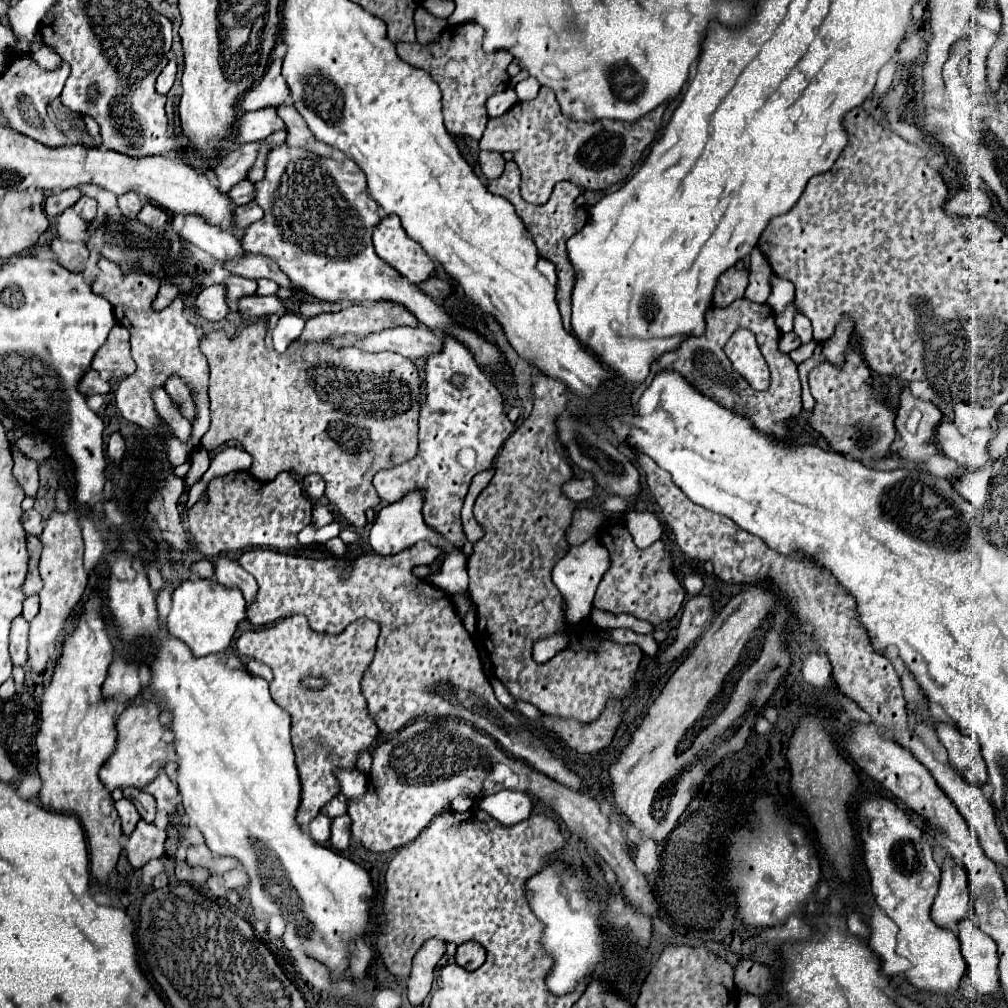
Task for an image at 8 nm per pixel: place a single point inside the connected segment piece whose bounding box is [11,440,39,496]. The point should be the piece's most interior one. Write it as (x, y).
(25, 470)

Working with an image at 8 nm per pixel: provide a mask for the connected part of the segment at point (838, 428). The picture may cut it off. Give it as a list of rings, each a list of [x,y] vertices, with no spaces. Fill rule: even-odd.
[[[851,344],[847,360],[841,370],[833,364],[819,364],[809,374],[809,388],[815,396],[815,410],[811,426],[821,432],[833,450],[849,454],[857,460],[881,460],[889,454],[889,446],[895,440],[895,412],[889,410],[883,400],[873,398],[875,390],[869,386],[871,370],[859,350]]]

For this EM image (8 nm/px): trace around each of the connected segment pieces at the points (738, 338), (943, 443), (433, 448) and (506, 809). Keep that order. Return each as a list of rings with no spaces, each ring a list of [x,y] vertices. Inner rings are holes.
[[[737,330],[729,344],[725,346],[725,354],[733,362],[733,368],[755,388],[766,390],[769,386],[769,368],[759,346],[755,342],[755,334],[749,330]]]
[[[941,422],[937,428],[937,442],[941,452],[969,470],[977,470],[989,460],[991,438],[991,430],[977,428],[973,432],[961,432],[953,422]]]
[[[447,334],[443,338],[441,350],[425,358],[423,372],[425,402],[419,412],[419,452],[413,460],[387,470],[379,470],[373,478],[373,486],[383,502],[395,502],[415,486],[421,488],[425,492],[425,522],[461,548],[463,528],[459,512],[471,478],[477,472],[493,466],[493,458],[513,432],[513,424],[505,416],[499,390],[457,338],[451,338]],[[453,372],[461,372],[465,376],[463,388],[451,386],[449,378]]]
[[[501,790],[479,802],[479,808],[499,820],[503,826],[517,824],[531,814],[531,800],[525,792]]]

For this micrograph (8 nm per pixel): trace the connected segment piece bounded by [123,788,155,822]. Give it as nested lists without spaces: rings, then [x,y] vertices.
[[[125,788],[123,794],[125,794],[125,798],[129,798],[137,806],[137,810],[143,816],[145,822],[153,822],[153,818],[155,818],[155,798],[151,798],[151,794],[137,790],[137,788]]]

